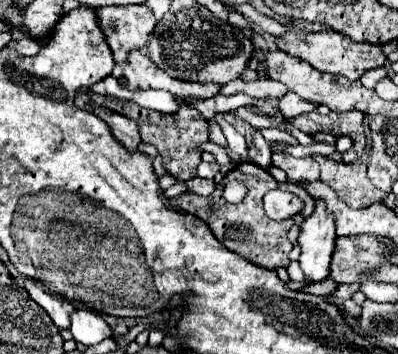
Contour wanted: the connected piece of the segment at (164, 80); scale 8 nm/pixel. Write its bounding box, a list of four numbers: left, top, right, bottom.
[112,50,220,98]

